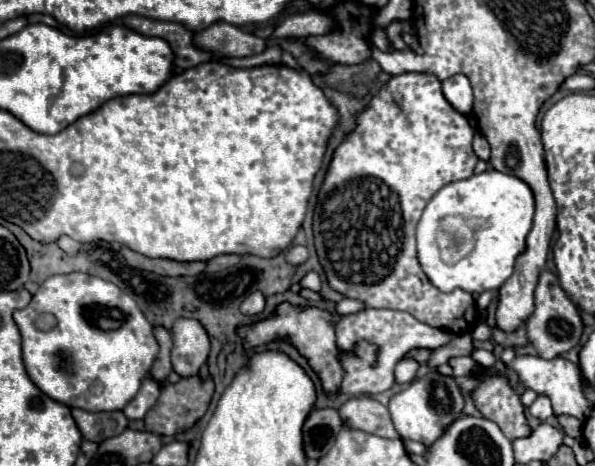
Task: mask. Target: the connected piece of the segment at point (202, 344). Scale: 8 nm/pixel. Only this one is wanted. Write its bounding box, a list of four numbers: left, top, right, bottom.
[171,318,211,378]

